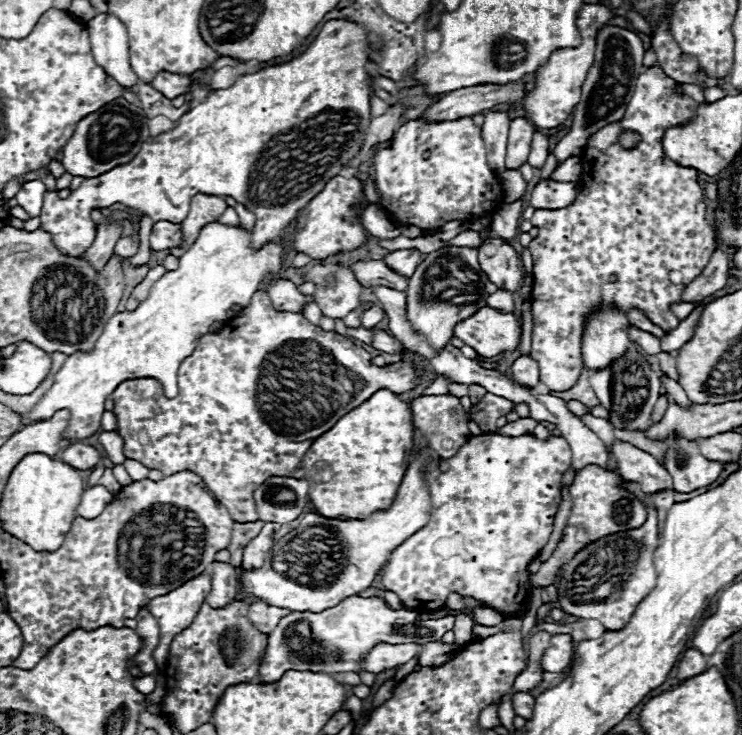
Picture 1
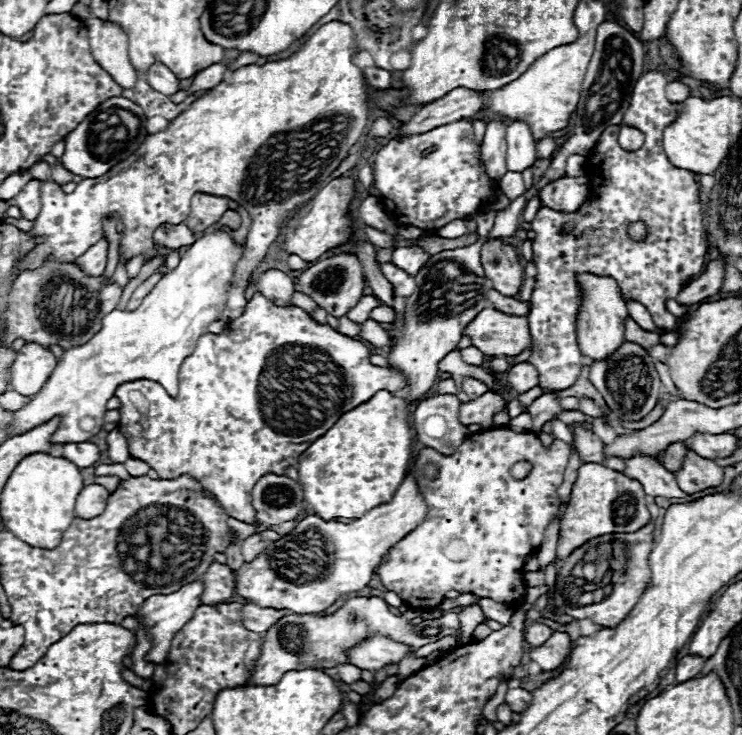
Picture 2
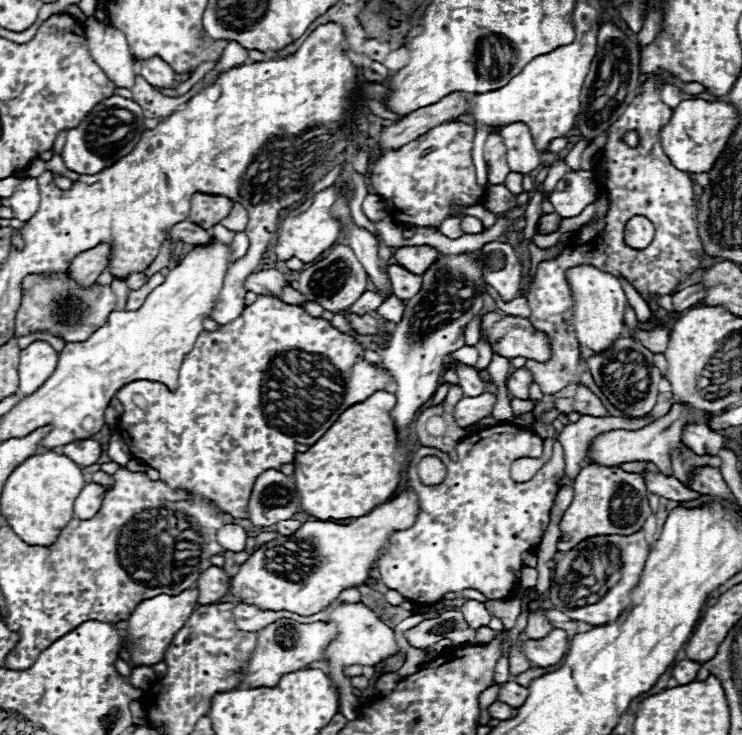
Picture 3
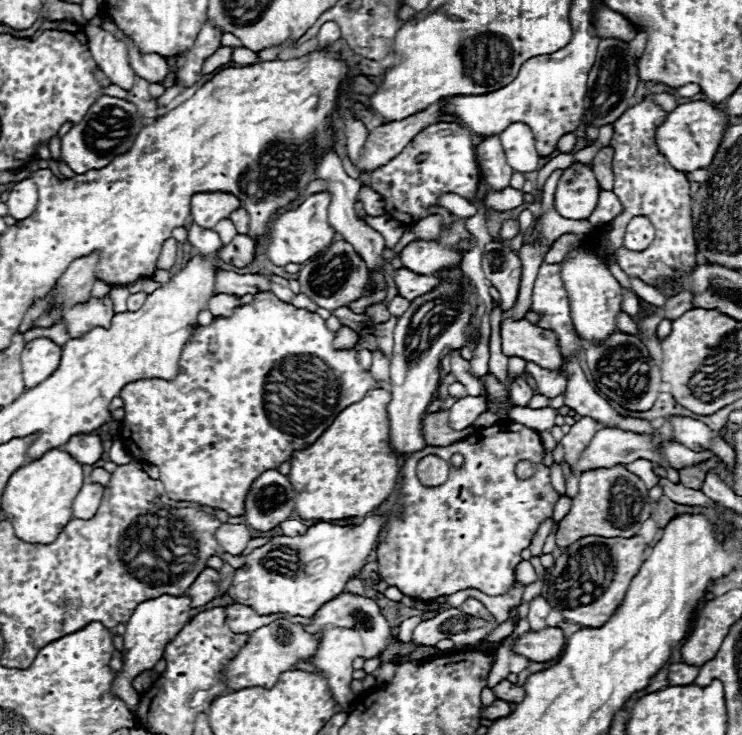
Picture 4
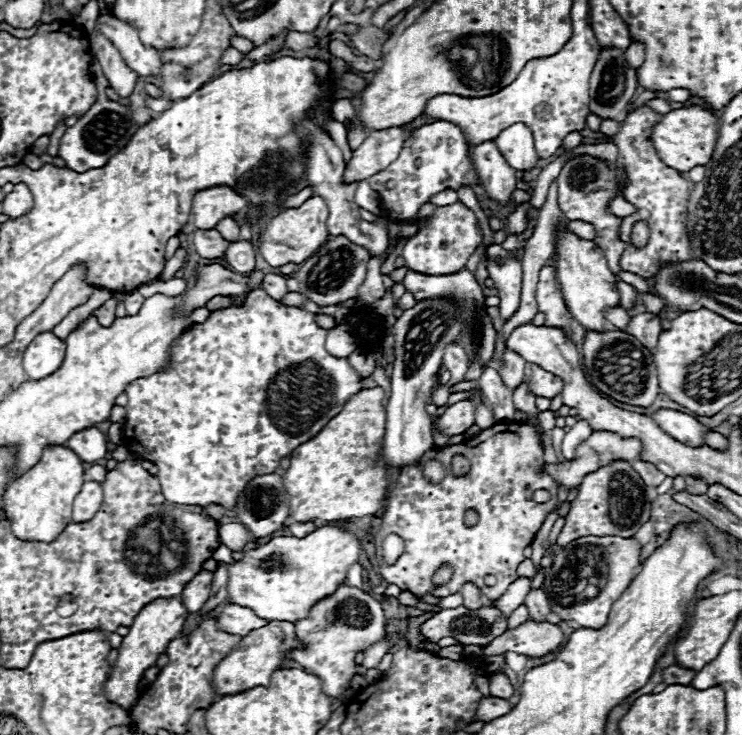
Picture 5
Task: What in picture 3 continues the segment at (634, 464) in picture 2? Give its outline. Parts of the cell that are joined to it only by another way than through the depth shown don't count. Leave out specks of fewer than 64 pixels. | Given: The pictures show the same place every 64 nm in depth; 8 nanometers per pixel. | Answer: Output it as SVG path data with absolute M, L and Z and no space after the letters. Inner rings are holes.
M646 474L646 488L650 492L656 492L658 496L664 496L668 500L676 500L676 502L690 502L700 498L700 492L694 492L690 488L686 488L682 482L678 482L674 476L664 476L664 474Z

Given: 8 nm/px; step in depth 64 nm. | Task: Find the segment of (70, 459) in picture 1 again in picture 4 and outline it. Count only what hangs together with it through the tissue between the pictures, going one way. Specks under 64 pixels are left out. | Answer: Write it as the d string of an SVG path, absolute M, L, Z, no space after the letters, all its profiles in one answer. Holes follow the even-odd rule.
M92 432L92 434L76 434L58 449L66 450L68 454L72 454L80 464L94 464L94 462L100 460L100 456L104 452L102 440L100 440L100 436L96 432Z

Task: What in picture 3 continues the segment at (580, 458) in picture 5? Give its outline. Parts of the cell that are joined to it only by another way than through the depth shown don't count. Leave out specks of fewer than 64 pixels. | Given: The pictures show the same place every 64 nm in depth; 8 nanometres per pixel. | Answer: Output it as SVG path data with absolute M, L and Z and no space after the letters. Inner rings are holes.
M674 404L672 410L666 416L654 420L652 424L648 424L642 430L608 430L608 432L602 432L602 434L598 434L592 440L592 446L590 446L590 450L588 450L586 458L584 458L584 464L618 466L618 464L624 464L624 462L646 460L646 462L654 462L660 468L660 472L672 474L670 460L668 460L668 452L680 444L682 426L686 422L698 422L698 416L700 414L696 410L692 410L690 406Z

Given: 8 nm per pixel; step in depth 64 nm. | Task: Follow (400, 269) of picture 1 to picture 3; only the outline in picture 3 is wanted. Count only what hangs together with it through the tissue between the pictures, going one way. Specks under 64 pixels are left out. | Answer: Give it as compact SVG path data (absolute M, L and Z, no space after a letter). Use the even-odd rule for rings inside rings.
M426 244L424 246L402 246L394 250L396 262L412 274L424 274L424 270L428 270L428 266L432 266L438 256L440 252Z

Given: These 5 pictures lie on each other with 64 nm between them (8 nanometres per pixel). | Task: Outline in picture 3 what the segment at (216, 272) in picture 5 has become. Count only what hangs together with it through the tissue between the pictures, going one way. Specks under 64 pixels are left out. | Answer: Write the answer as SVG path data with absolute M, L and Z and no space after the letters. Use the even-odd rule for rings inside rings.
M262 270L254 272L244 280L246 292L254 294L268 294L268 296L278 296L280 290L288 284L288 280L278 272L278 270Z

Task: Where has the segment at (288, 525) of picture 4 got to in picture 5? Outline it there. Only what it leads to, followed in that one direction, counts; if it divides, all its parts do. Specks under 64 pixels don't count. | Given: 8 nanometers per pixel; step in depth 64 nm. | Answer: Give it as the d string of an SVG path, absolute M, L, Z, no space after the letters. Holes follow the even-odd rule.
M294 522L294 524L290 524L288 528L290 528L290 532L292 532L296 538L304 538L304 536L308 536L312 530L316 530L316 524L314 524L314 522L304 522L304 524Z

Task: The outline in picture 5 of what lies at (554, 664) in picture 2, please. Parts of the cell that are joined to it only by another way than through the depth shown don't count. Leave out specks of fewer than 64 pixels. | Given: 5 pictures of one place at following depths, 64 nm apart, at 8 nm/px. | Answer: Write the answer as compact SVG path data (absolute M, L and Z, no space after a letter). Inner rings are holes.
M528 618L524 624L520 624L514 630L504 632L500 638L496 638L492 644L484 648L486 656L502 654L506 650L524 654L524 656L544 656L548 652L554 652L562 642L562 630L558 624L550 622L536 622Z

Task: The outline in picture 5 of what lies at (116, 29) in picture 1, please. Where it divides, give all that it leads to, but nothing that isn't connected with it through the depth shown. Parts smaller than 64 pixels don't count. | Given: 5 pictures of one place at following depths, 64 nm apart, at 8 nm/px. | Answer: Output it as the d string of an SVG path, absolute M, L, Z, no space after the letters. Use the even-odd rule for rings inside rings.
M92 32L90 40L92 40L92 44L90 44L92 54L98 60L102 74L110 82L110 88L114 88L120 98L128 98L134 92L138 74L126 66L120 52L102 34Z

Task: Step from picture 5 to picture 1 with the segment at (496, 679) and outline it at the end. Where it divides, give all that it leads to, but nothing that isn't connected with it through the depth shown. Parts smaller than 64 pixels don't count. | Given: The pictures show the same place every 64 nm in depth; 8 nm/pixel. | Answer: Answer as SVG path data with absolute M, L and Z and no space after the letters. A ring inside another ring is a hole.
M514 692L510 698L512 698L512 706L514 706L518 716L522 716L522 718L530 718L532 716L534 698L528 692Z

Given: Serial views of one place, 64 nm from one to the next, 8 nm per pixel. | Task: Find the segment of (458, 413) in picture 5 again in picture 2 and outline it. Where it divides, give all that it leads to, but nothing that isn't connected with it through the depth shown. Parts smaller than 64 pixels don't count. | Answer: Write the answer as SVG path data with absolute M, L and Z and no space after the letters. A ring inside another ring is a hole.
M486 392L476 400L468 400L460 404L460 422L464 422L464 426L470 424L480 424L484 430L492 428L494 422L494 414L504 406L504 398L496 392Z

